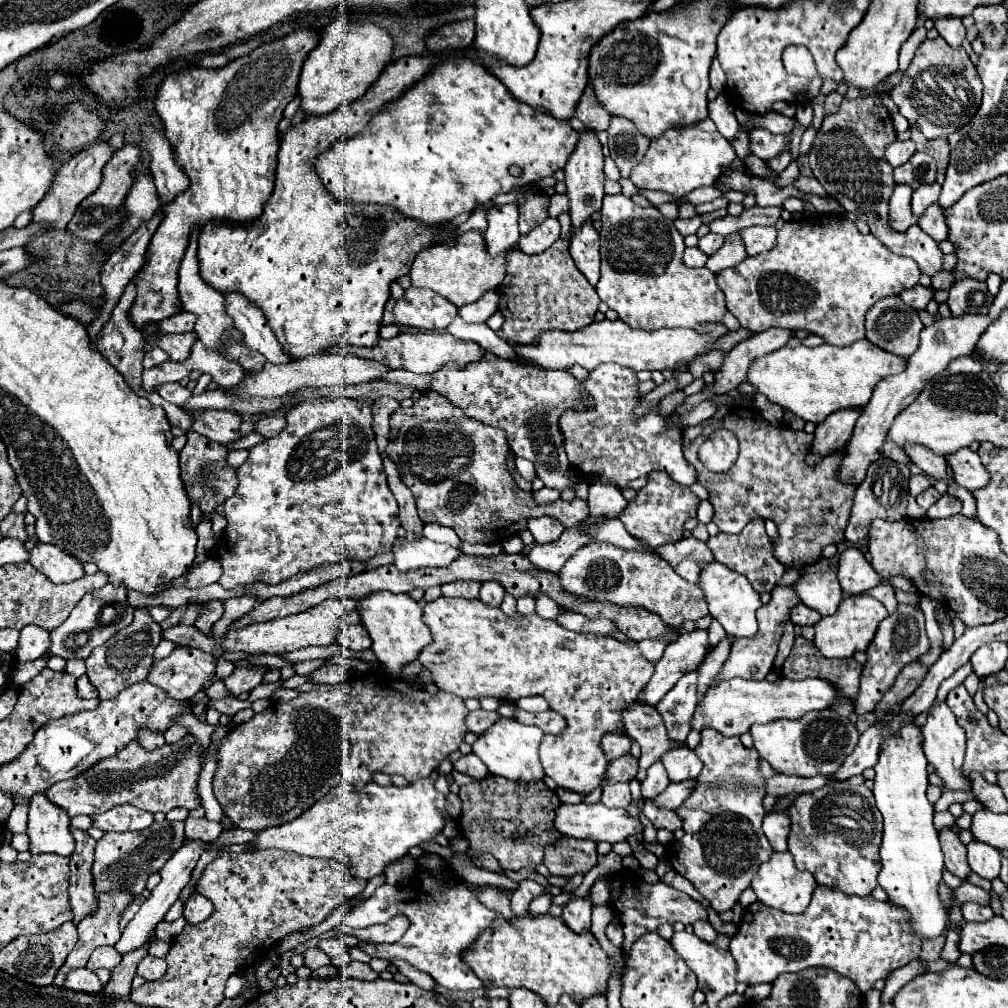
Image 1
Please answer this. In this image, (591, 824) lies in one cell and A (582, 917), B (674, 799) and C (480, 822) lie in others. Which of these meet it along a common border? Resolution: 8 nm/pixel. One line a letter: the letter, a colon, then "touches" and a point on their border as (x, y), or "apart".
A: apart
B: apart
C: touches (554, 820)

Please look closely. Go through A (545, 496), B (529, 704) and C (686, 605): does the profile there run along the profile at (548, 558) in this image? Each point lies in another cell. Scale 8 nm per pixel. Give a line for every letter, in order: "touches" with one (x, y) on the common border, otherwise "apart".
A: apart
B: apart
C: touches (571, 555)

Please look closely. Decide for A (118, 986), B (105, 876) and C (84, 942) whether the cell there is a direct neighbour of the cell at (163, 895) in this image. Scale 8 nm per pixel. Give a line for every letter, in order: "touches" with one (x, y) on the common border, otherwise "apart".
A: touches (138, 946)
B: touches (171, 855)
C: touches (118, 938)

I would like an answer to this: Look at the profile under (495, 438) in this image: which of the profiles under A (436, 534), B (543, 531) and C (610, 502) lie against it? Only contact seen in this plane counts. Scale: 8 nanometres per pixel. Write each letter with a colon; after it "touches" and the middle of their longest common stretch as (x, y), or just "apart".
A: touches (447, 526)
B: touches (545, 514)
C: touches (588, 509)

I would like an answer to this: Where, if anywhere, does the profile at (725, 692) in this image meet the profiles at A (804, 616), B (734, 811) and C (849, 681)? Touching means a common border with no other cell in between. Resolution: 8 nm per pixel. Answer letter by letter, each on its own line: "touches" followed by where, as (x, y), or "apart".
A: apart
B: touches (719, 732)
C: touches (814, 677)

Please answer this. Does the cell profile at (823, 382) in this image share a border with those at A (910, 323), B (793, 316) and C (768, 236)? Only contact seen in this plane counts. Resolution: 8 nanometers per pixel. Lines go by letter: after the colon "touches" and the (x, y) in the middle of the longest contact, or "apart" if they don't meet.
A: touches (884, 349)
B: touches (845, 345)
C: apart

